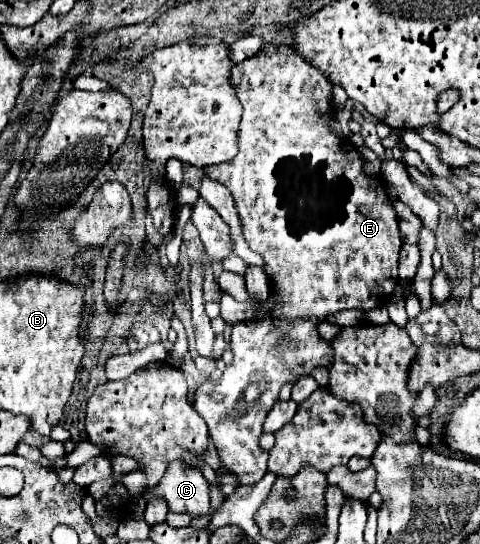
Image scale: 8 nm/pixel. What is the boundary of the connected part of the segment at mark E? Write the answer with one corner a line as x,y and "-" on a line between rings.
267,43
261,53
235,65
231,73
233,87
245,109
239,129
239,153
227,163
205,167
205,173
231,191
243,237
265,261
271,295
257,307
253,321
233,325
233,363
225,369
221,379
207,379
195,389
193,409
205,419
225,469
231,471
241,485
255,485
267,473
269,451
259,445
259,437
267,413
279,399
281,387
311,375
315,369
331,367
333,351
329,341
319,339
317,323
321,323
327,313
387,305
397,287
397,257
403,239
383,183
363,171
357,147
329,129
329,121
335,115
329,103
333,85
321,71
291,47
279,45
277,49
273,43

